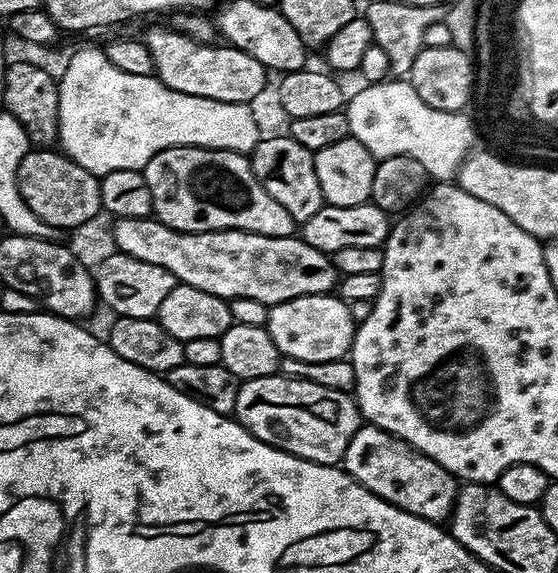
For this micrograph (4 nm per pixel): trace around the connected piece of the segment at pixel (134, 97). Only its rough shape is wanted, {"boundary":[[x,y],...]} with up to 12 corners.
{"boundary":[[79,48],[58,147],[95,176],[161,150],[249,154],[251,104],[181,94]]}

